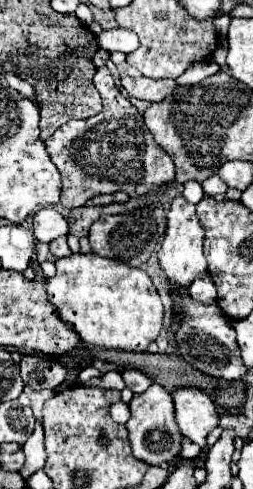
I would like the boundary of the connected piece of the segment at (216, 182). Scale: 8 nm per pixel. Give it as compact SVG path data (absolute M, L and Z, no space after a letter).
M213 175L213 177L209 177L209 179L203 183L203 191L205 191L207 195L217 195L217 193L225 193L225 191L227 191L227 185L225 185L225 181L223 181L219 175Z

